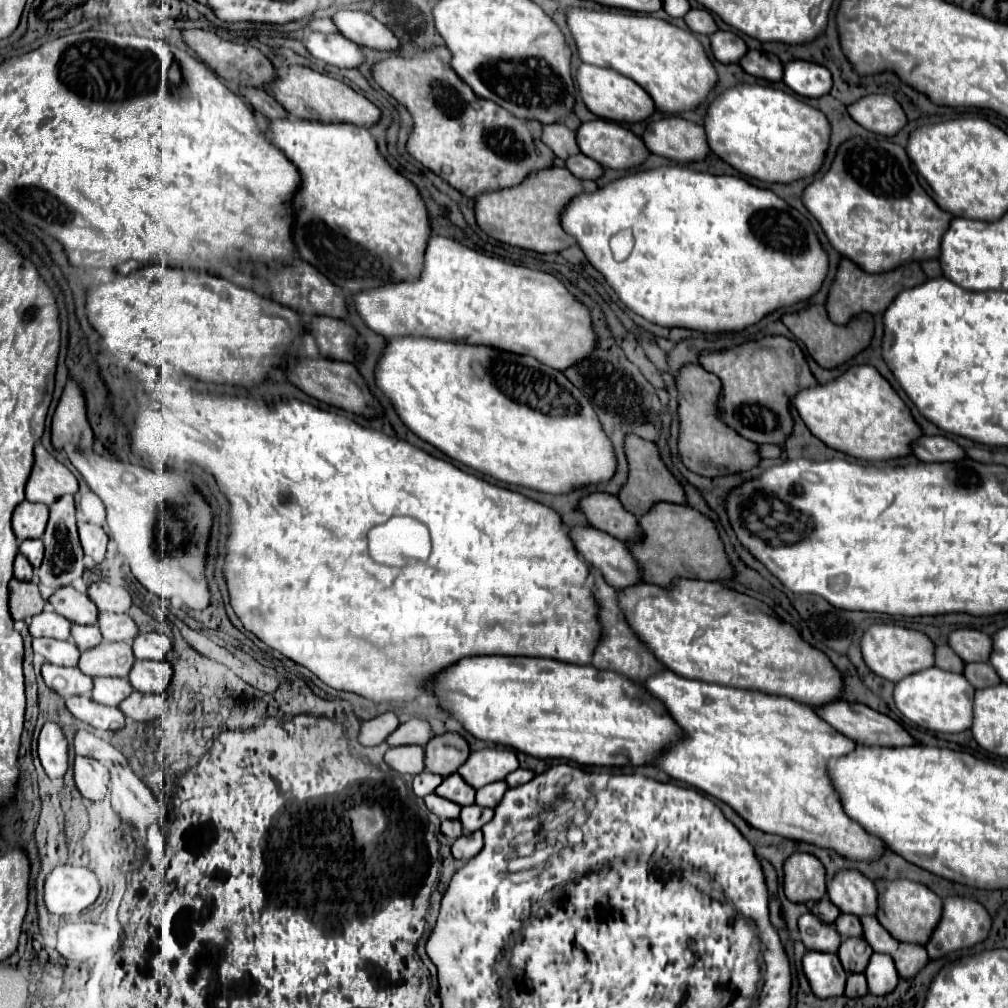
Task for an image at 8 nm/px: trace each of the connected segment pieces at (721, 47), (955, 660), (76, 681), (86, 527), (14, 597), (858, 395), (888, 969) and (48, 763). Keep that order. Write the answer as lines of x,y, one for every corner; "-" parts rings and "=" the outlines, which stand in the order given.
715,31
709,35
709,41
713,57
721,63
737,63
737,59
743,57
743,51
747,51
743,39
731,31
=
935,647
935,667
945,669
945,671
953,671
953,673
961,673
963,671
963,661
953,653
951,647
=
45,663
41,667
41,675
47,687
59,693
63,699
73,695
89,695
93,689
91,677
81,673
77,667
57,667
57,665
=
79,523
79,537
85,555
93,557
95,563
101,563
105,559
107,549
107,533
103,531
103,527
91,523
=
15,577
9,581
9,611
15,621
41,613
43,605
45,601
41,599
35,583
19,581
=
853,365
833,381
795,393
793,405
807,429
827,447
865,461
909,455
907,445
915,437
921,437
919,425
913,421
901,397
871,365
=
873,953
871,961
865,969
865,977
869,981
869,991
875,995
885,995
895,989
899,981
899,973
895,969
893,957
885,953
=
45,723
39,735
39,759
45,773
51,779
59,779
67,771
67,741
61,727
55,723

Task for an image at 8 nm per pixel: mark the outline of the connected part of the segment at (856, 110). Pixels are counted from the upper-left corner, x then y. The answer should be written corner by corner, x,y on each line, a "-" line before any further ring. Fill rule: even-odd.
867,95
847,107
847,113
861,127
879,133
879,135
895,135
905,123
907,117
901,105
891,95

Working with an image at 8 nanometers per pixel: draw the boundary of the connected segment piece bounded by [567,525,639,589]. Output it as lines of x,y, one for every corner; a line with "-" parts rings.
579,525
569,529
567,533
575,545
575,551
585,561
595,565
611,587
619,589
639,583
639,577
635,577
635,561
631,561
631,553
627,553
623,541
595,527

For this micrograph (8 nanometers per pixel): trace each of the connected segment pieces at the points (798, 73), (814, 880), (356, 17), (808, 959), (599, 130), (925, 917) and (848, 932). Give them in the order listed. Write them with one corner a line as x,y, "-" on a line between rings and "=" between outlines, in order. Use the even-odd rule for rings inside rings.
789,61
783,65
785,85
801,97
821,97
831,89
831,73
809,61
=
793,853
783,863
783,891
789,901
819,901
825,895
825,869
811,853
=
339,9
333,15
333,23
347,39
357,45
367,45
375,49
397,49
399,41
383,23
379,23
373,15
353,9
=
807,951
803,955
803,973
811,983
811,989
817,997
843,995
847,971
843,969
835,953
=
605,119
581,123
575,131
575,139
583,155
611,169
637,167
649,155
641,137
627,127
=
909,879
885,881
885,889
877,889
877,895
879,895
877,907
879,923
887,931
891,931
891,935
899,941
925,945
927,937
931,937
931,929
935,929
935,921
939,921
941,917
941,897
937,897
927,885
=
841,913
835,921
835,929
843,935
843,937
857,937
863,933
863,927
861,927
861,921
859,917
855,915
847,915
847,913

